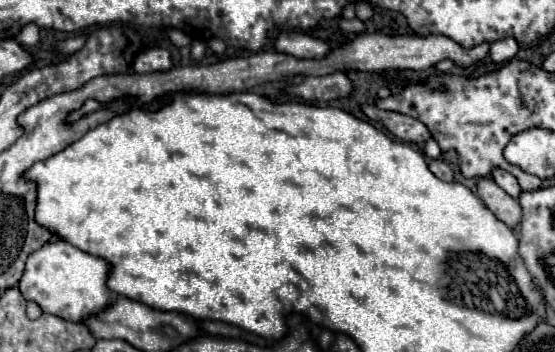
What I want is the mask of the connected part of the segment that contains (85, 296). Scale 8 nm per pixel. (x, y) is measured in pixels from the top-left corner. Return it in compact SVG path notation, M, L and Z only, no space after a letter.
M54 238L50 244L44 244L38 252L28 256L20 280L20 292L48 314L56 314L68 322L82 322L82 318L104 310L114 300L114 294L106 286L108 268L106 260Z

